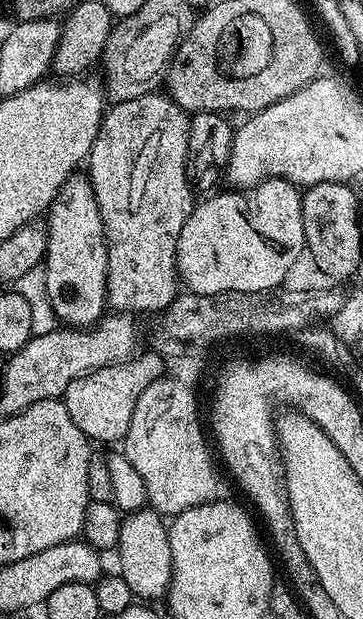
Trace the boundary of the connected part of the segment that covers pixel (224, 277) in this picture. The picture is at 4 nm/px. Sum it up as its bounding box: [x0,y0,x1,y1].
[177,178,305,295]

